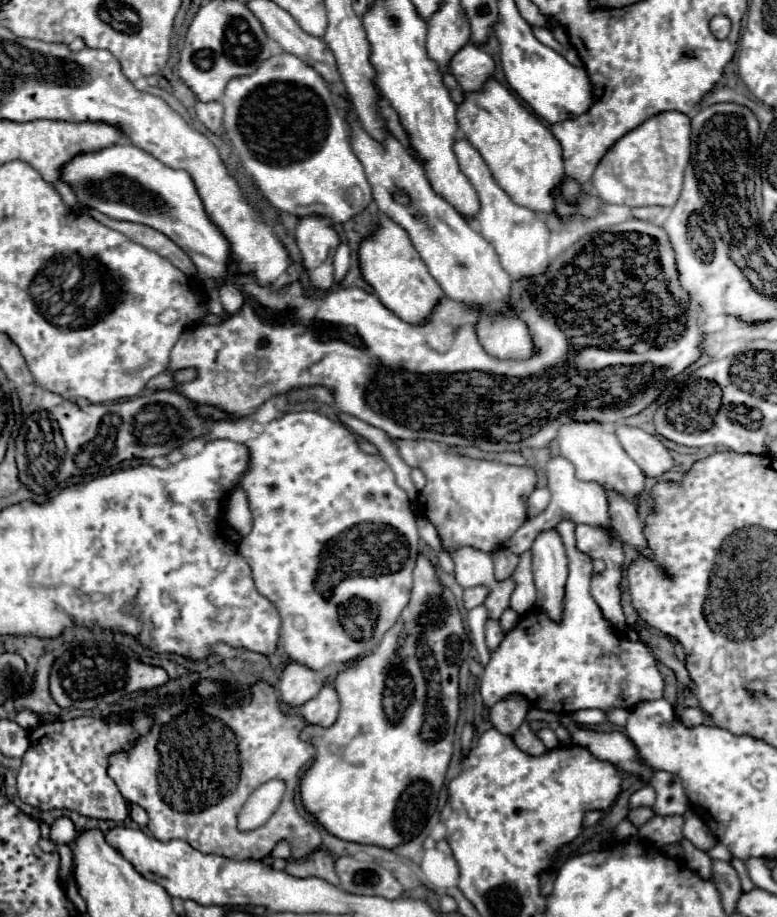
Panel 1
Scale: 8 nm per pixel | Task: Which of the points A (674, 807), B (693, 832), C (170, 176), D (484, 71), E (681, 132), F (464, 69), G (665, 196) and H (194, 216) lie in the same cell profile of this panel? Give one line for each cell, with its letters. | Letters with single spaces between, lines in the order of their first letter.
A
B
C H
D F
E G

